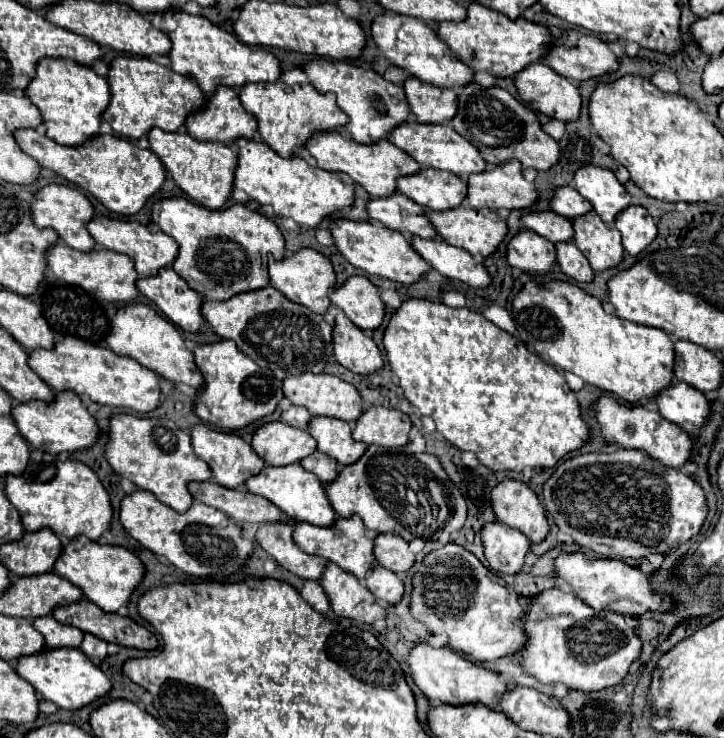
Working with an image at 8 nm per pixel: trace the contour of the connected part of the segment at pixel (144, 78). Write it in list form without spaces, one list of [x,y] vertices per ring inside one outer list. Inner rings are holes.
[[[117,57],[111,63],[107,81],[111,87],[111,103],[103,119],[125,139],[139,139],[153,127],[177,131],[185,125],[189,115],[197,113],[207,103],[207,97],[191,77],[177,75],[173,69],[161,67],[145,57]]]

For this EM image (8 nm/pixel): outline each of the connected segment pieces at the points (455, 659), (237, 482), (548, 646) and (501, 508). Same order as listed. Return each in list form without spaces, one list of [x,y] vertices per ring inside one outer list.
[[[419,643],[417,647],[413,647],[409,655],[409,667],[417,687],[429,697],[433,705],[435,703],[447,703],[447,705],[481,703],[499,709],[499,699],[509,689],[505,679],[499,673],[471,663],[463,655],[455,653],[453,649],[433,649],[427,643]]]
[[[195,425],[191,429],[191,443],[195,449],[195,455],[199,459],[203,459],[211,471],[213,471],[213,481],[227,487],[227,489],[241,489],[245,487],[245,481],[253,475],[257,475],[263,467],[265,461],[253,451],[253,447],[249,443],[245,443],[239,435],[235,433],[223,433],[223,431],[215,431],[207,425]]]
[[[553,587],[529,599],[525,633],[527,633],[527,645],[519,653],[523,669],[541,683],[563,683],[569,689],[585,693],[619,685],[623,677],[629,673],[629,667],[639,659],[643,647],[643,641],[639,639],[637,631],[625,621],[623,615],[613,611],[595,611],[589,605],[585,605],[577,595],[565,593],[559,587]]]
[[[505,479],[493,489],[493,509],[497,521],[519,529],[531,543],[539,543],[549,533],[549,521],[539,497],[525,485]]]

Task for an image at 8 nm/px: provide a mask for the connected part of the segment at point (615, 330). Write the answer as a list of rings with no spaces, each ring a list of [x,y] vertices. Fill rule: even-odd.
[[[529,281],[513,301],[511,317],[517,323],[521,341],[533,349],[537,355],[545,355],[555,367],[571,371],[585,383],[599,387],[605,393],[617,395],[627,403],[639,403],[641,399],[655,399],[663,389],[667,389],[675,379],[675,347],[673,339],[661,329],[649,329],[645,325],[633,325],[617,315],[605,313],[599,299],[587,295],[573,283],[551,281],[535,283]]]

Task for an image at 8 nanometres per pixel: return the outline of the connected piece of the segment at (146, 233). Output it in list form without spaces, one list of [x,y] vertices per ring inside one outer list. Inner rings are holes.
[[[95,217],[87,223],[87,229],[91,233],[91,237],[95,239],[97,247],[105,247],[109,251],[117,251],[117,253],[125,253],[135,261],[137,273],[141,277],[153,277],[159,273],[159,269],[171,265],[177,257],[177,243],[173,241],[173,237],[165,235],[163,231],[155,231],[151,233],[149,227],[135,223],[135,221],[119,221],[119,219],[109,219],[109,217]]]

